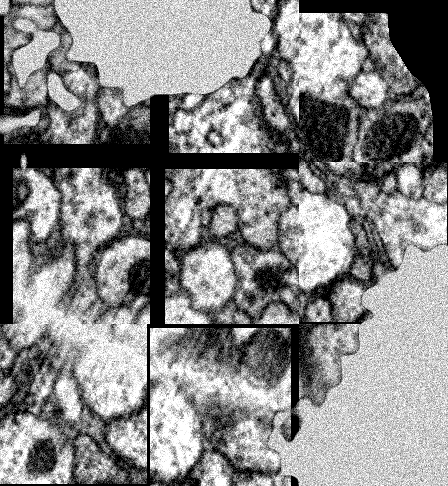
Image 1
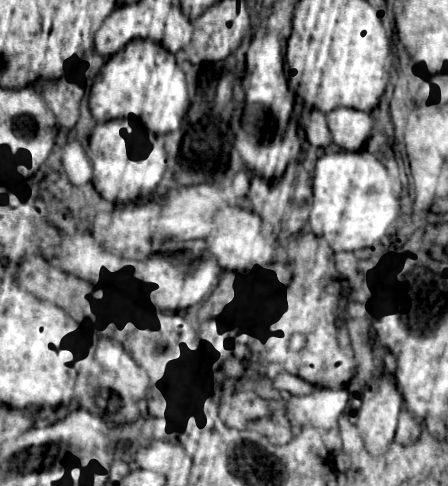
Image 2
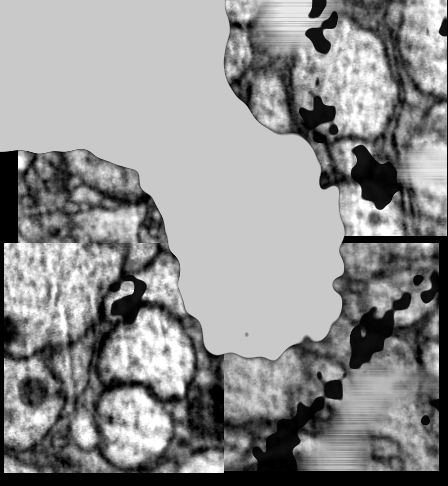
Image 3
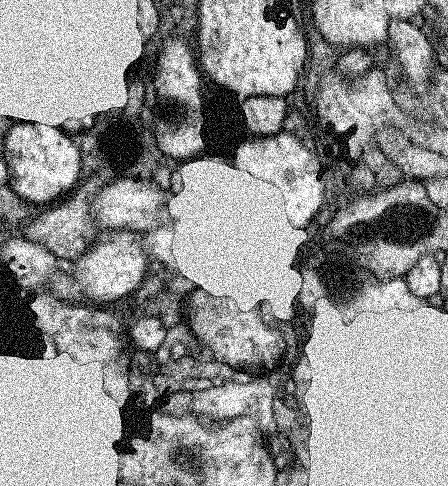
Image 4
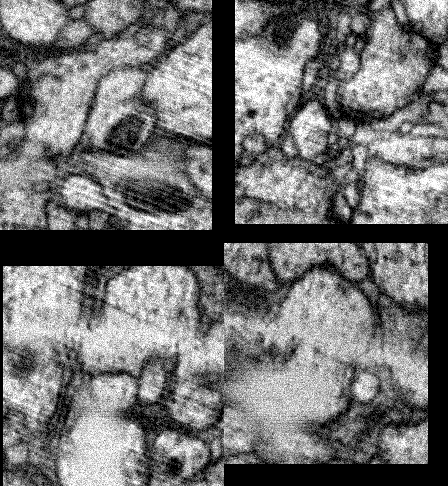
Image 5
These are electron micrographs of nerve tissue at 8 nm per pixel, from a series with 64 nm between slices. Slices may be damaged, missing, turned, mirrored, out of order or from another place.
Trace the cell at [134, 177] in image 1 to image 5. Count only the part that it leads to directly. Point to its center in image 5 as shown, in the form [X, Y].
[0, 83]

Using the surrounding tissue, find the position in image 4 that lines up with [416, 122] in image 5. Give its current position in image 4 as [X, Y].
[206, 375]

